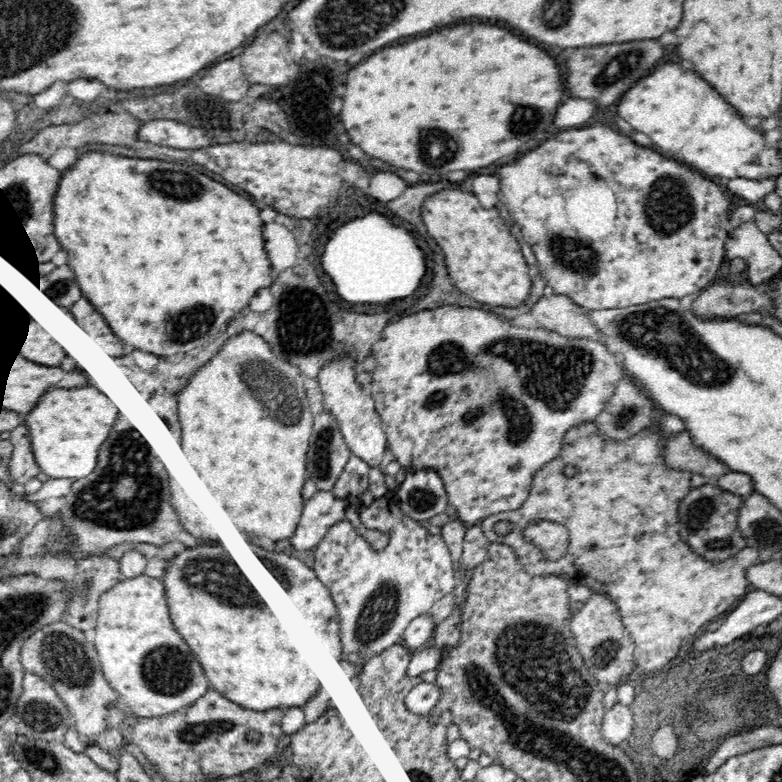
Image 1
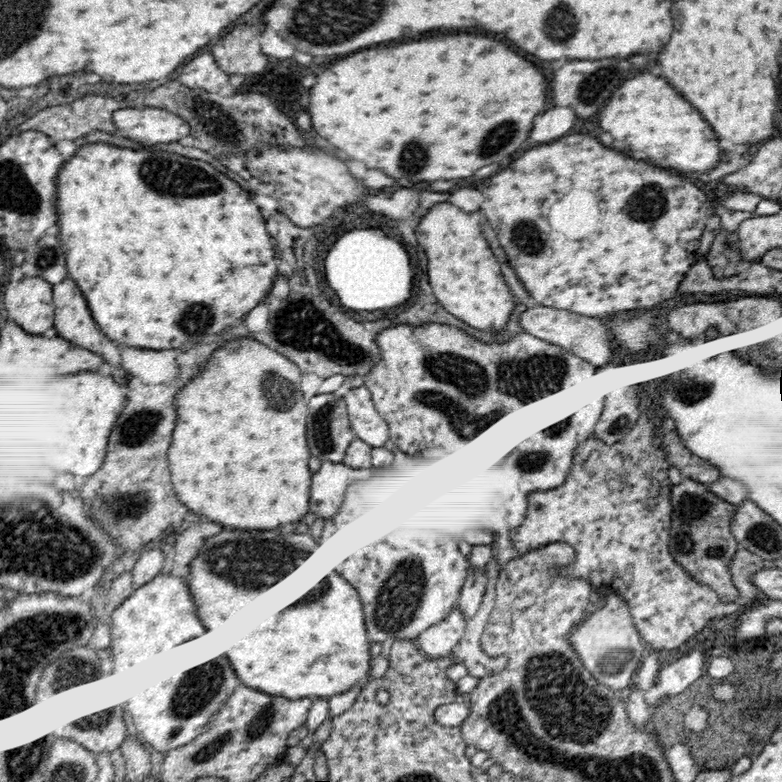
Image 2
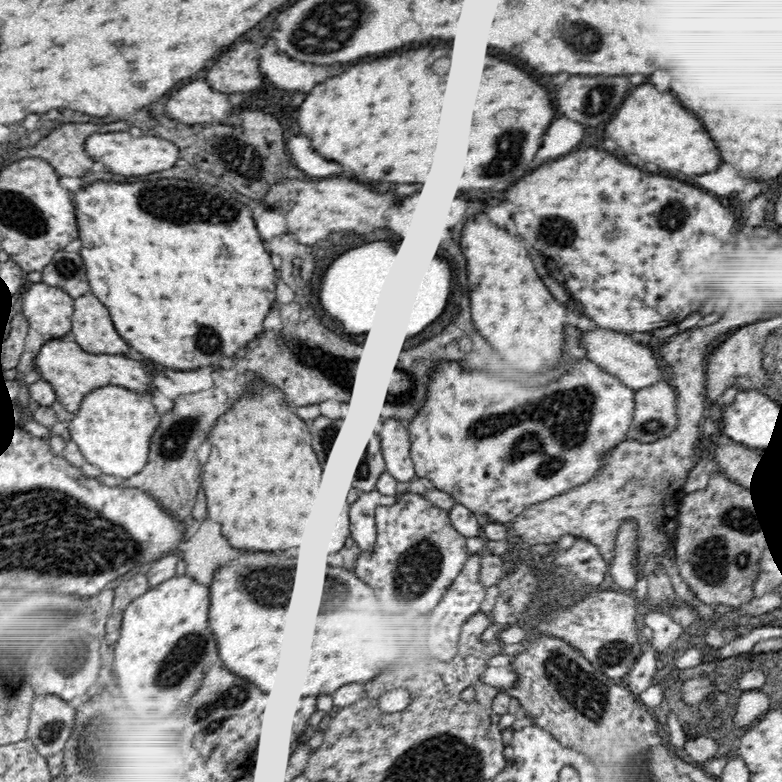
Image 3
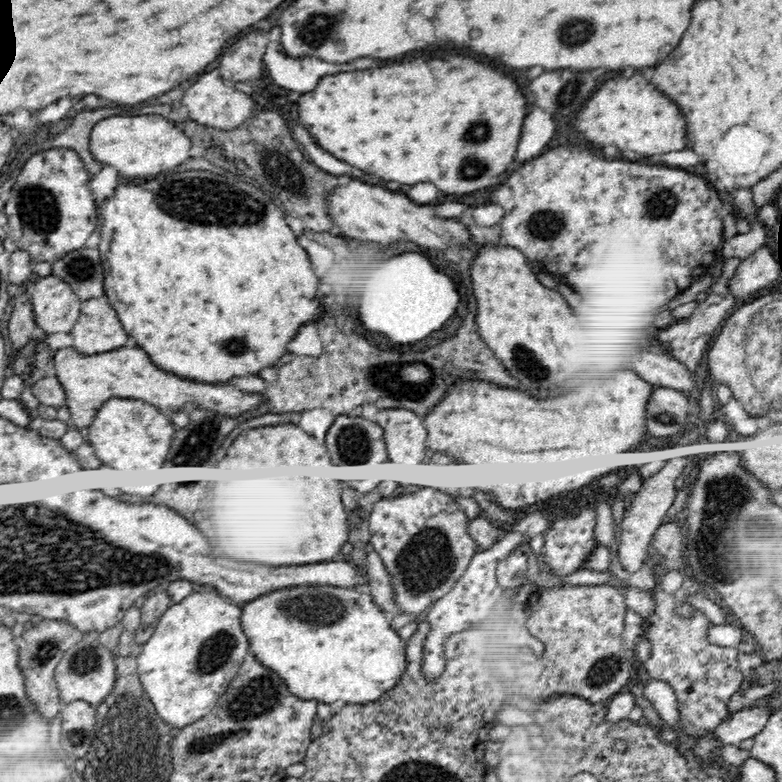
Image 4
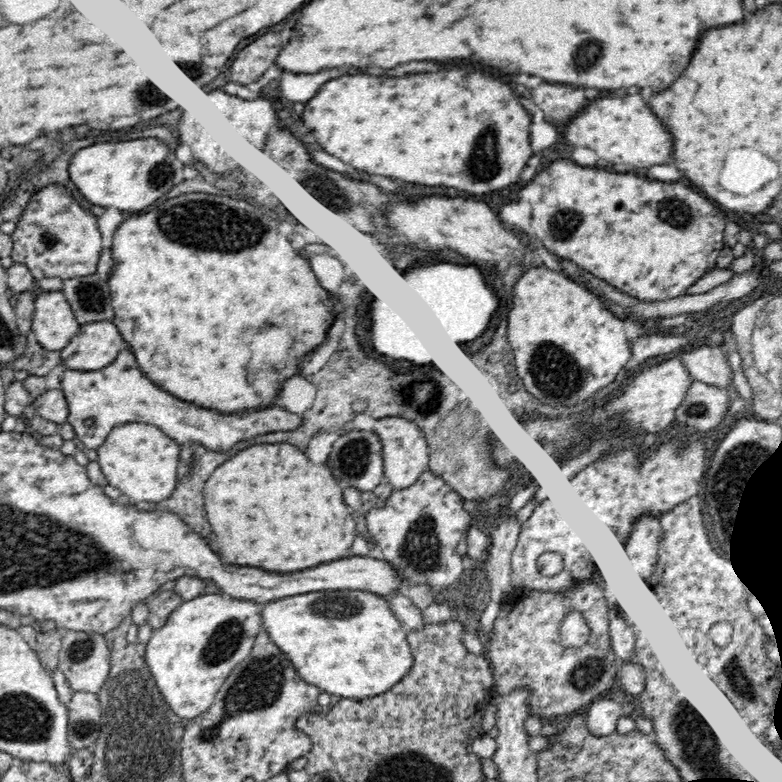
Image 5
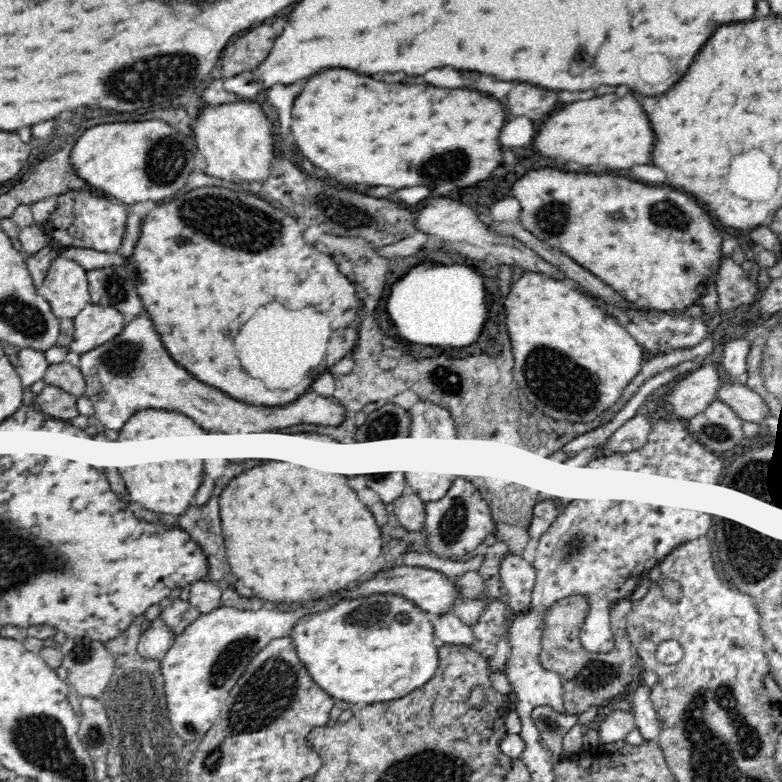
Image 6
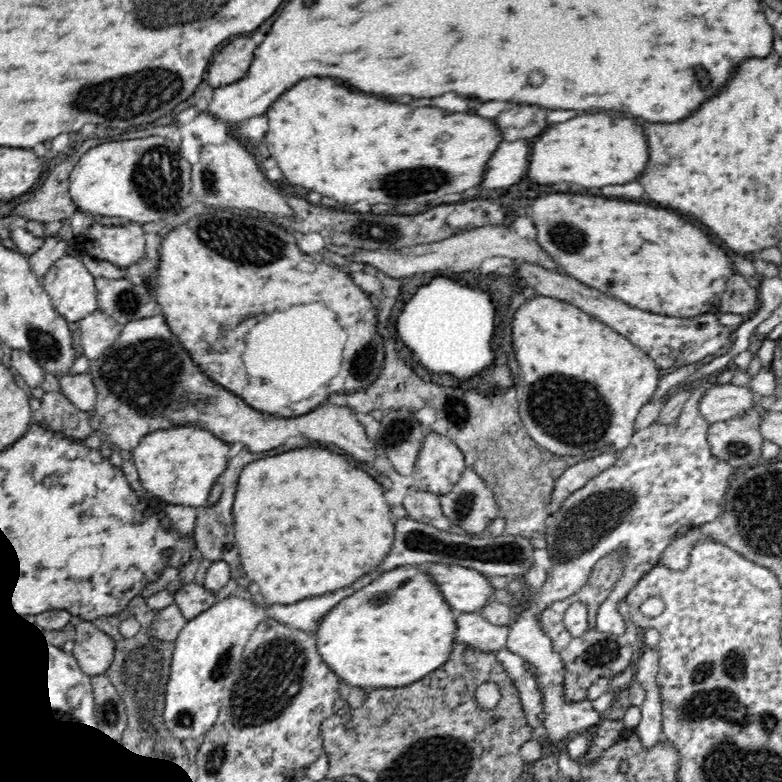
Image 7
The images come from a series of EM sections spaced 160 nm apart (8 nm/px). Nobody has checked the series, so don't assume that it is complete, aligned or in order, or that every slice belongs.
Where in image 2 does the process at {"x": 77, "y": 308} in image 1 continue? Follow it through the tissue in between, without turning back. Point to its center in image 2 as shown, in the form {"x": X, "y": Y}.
{"x": 73, "y": 319}

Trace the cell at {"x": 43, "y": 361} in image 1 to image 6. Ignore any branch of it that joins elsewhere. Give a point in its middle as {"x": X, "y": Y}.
{"x": 66, "y": 289}

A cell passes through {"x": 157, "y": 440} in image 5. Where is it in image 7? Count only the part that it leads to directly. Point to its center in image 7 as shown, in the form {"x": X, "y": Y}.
{"x": 181, "y": 466}

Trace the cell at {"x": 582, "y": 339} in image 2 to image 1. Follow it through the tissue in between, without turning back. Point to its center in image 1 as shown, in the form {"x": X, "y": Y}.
{"x": 558, "y": 313}

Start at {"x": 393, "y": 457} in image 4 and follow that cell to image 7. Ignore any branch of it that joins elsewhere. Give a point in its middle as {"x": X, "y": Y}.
{"x": 441, "y": 462}

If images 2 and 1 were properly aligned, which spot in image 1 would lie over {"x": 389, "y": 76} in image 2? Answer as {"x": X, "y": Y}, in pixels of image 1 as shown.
{"x": 401, "y": 79}

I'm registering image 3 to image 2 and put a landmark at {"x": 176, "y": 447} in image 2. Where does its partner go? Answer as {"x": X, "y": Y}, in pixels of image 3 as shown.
{"x": 190, "y": 455}

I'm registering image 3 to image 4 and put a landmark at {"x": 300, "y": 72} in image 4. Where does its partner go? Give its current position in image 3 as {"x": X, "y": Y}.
{"x": 295, "y": 84}

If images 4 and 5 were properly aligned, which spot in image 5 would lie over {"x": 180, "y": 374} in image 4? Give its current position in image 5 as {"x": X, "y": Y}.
{"x": 171, "y": 389}

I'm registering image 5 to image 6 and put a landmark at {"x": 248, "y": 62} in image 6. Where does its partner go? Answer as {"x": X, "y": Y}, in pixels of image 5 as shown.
{"x": 256, "y": 66}

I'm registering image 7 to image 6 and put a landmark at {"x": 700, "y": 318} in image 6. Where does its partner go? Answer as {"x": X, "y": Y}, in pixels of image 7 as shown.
{"x": 706, "y": 328}

